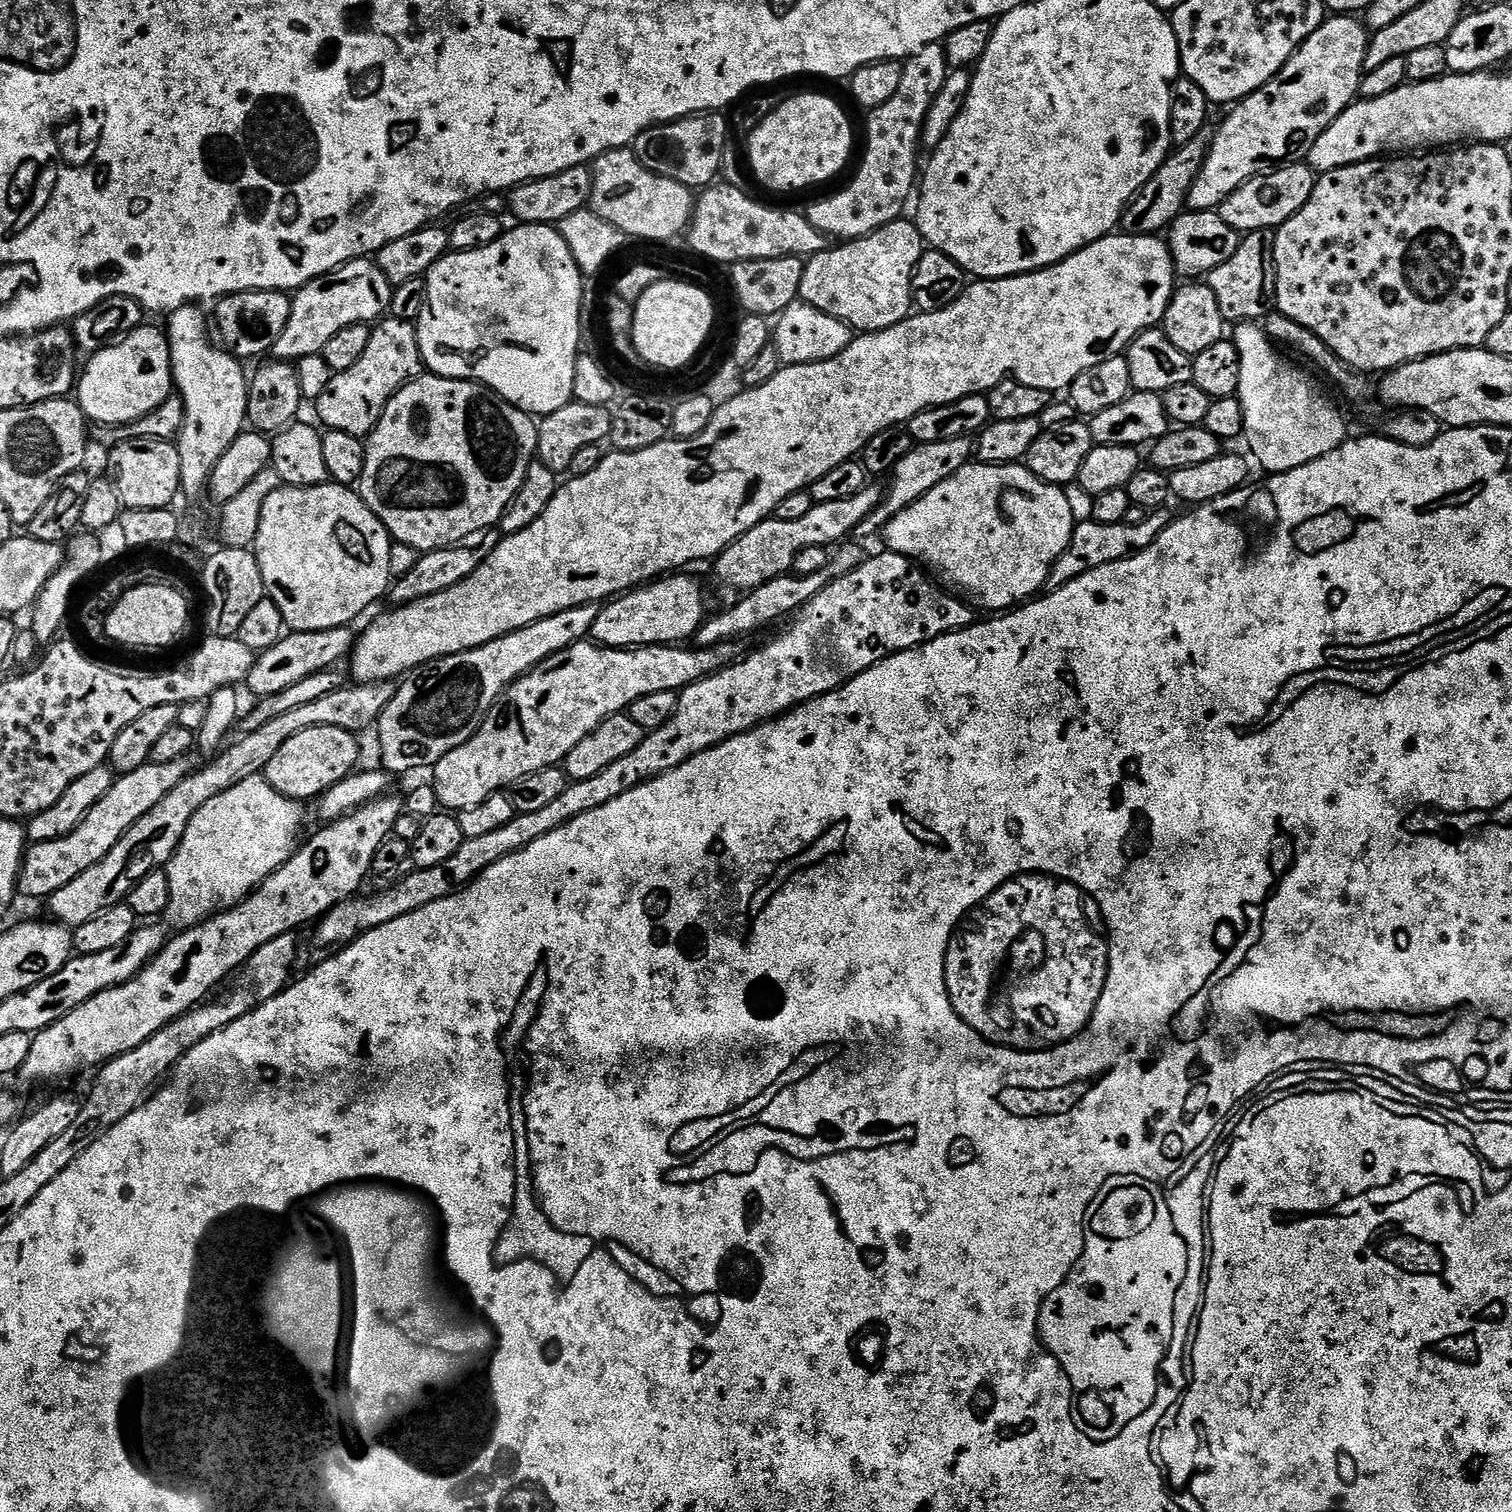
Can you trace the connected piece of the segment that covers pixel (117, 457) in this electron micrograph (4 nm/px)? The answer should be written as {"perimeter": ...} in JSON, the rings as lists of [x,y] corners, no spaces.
{"perimeter":[[[133,440],[117,444],[108,456],[110,478],[116,484],[125,509],[158,510],[167,508],[182,492],[180,450],[167,440]]]}

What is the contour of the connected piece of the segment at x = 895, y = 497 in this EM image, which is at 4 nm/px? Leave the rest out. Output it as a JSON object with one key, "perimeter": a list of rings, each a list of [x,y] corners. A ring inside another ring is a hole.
{"perimeter":[[[966,436],[954,438],[950,442],[930,442],[913,446],[910,454],[906,454],[906,458],[902,458],[902,462],[898,462],[895,472],[891,473],[892,486],[888,492],[886,490],[886,495],[881,499],[880,505],[856,527],[855,535],[857,537],[872,536],[875,532],[877,535],[898,513],[906,510],[906,506],[918,502],[918,498],[925,496],[930,490],[934,490],[934,486],[938,486],[938,482],[946,482],[946,478],[958,474],[958,470],[965,468],[973,456],[973,441]]]}

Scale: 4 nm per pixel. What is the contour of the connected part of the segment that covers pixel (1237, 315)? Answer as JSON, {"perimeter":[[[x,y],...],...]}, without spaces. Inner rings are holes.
{"perimeter":[[[1275,231],[1249,232],[1240,241],[1238,254],[1230,262],[1222,262],[1218,270],[1209,272],[1206,283],[1218,298],[1225,321],[1233,325],[1260,322],[1273,311],[1276,303]]]}

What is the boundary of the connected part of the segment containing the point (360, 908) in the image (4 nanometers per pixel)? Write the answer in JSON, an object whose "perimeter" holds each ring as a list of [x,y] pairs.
{"perimeter":[[[881,550],[877,556],[869,555],[862,563],[859,564],[855,570],[850,574],[846,574],[842,578],[831,583],[826,590],[822,590],[822,594],[818,594],[812,599],[806,607],[801,608],[798,615],[787,625],[788,629],[781,634],[777,640],[769,642],[765,648],[758,652],[752,653],[750,656],[737,659],[736,663],[728,665],[723,668],[721,672],[716,672],[712,676],[705,676],[704,679],[691,684],[689,688],[683,689],[680,692],[680,701],[678,702],[678,710],[674,714],[674,718],[670,718],[670,722],[666,722],[666,726],[662,726],[658,730],[647,733],[643,742],[638,746],[638,750],[630,750],[630,754],[626,754],[626,758],[618,758],[618,762],[614,762],[611,766],[606,766],[606,770],[602,770],[602,774],[594,774],[594,778],[586,778],[585,780],[573,780],[569,783],[568,789],[555,801],[544,807],[543,810],[534,810],[534,814],[526,814],[525,812],[516,815],[513,820],[506,822],[506,826],[502,826],[502,830],[494,830],[490,834],[485,834],[479,838],[470,838],[462,842],[462,846],[453,856],[447,861],[442,862],[438,866],[430,866],[429,868],[417,868],[416,872],[409,876],[403,877],[393,888],[384,888],[381,892],[376,892],[373,896],[364,896],[365,894],[357,894],[351,900],[343,900],[338,902],[338,906],[334,906],[327,914],[315,921],[312,932],[312,952],[316,958],[327,958],[335,956],[336,953],[341,952],[343,948],[348,948],[359,936],[365,936],[370,930],[374,930],[378,926],[386,926],[386,922],[394,922],[394,918],[402,918],[406,914],[414,914],[414,910],[422,910],[422,906],[430,906],[430,902],[438,902],[442,898],[450,898],[455,892],[471,884],[473,880],[484,873],[490,866],[494,866],[496,862],[502,862],[502,858],[506,858],[510,854],[514,854],[518,850],[522,850],[526,846],[530,846],[530,842],[538,842],[538,838],[545,837],[550,834],[552,830],[558,830],[560,826],[566,826],[566,822],[570,822],[574,818],[578,818],[580,814],[586,814],[590,810],[598,810],[598,806],[606,806],[606,802],[614,802],[614,798],[622,798],[622,794],[629,793],[634,790],[636,786],[642,786],[646,782],[650,782],[654,778],[658,778],[662,774],[666,774],[670,770],[674,770],[678,766],[682,766],[682,762],[686,762],[690,758],[694,758],[698,754],[702,754],[706,750],[710,750],[714,746],[718,746],[722,742],[726,742],[730,738],[734,738],[738,734],[748,732],[752,728],[757,728],[760,724],[767,724],[770,720],[775,720],[777,716],[783,716],[786,712],[791,712],[793,708],[797,708],[800,704],[805,704],[811,700],[817,700],[820,696],[830,694],[836,688],[842,687],[848,680],[853,680],[858,674],[862,674],[866,670],[870,670],[876,664],[883,662],[887,656],[893,656],[899,652],[905,652],[911,648],[916,648],[920,644],[930,642],[939,636],[945,636],[951,632],[961,632],[963,628],[969,628],[974,623],[974,612],[965,601],[949,594],[945,589],[937,586],[926,575],[925,569],[917,566],[913,561],[909,560],[907,556],[898,554],[897,552],[889,552]]]}

